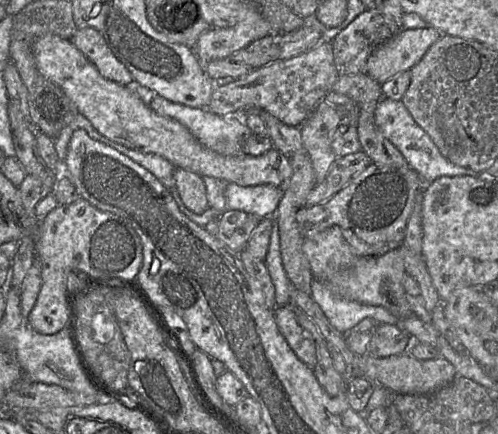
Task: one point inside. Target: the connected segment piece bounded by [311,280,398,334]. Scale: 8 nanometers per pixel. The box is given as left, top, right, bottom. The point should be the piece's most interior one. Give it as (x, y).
(343, 315)

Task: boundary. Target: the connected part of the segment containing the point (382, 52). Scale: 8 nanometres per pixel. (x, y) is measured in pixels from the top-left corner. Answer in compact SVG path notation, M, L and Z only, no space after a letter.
M431 26L400 29L372 52L366 74L382 85L397 74L411 70L442 36L443 33Z

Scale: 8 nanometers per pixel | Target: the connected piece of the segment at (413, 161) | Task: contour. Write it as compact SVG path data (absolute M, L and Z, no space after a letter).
M382 98L375 111L375 123L382 133L405 157L410 168L414 169L425 184L434 182L442 176L472 176L479 178L479 173L454 165L442 156L430 136L415 122L401 100Z

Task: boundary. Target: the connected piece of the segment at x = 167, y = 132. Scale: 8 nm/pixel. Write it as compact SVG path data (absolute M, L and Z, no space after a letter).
M44 35L33 43L38 71L59 86L103 136L129 149L159 155L174 166L200 176L210 176L242 187L270 184L282 191L290 185L293 174L290 159L273 147L260 156L240 154L225 156L204 147L192 133L176 120L163 117L145 105L136 92L105 79L70 41L56 35Z

